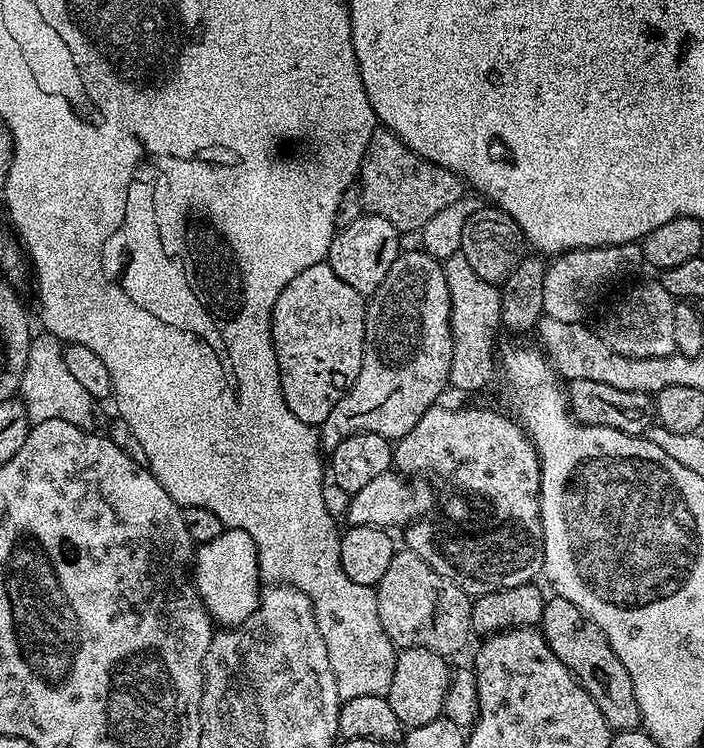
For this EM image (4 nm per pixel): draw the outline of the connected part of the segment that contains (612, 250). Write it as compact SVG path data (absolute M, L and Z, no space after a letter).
M639 243L615 244L609 248L579 248L573 252L562 252L544 270L546 283L542 286L544 316L558 318L558 322L579 324L585 318L588 307L604 292L611 280L616 280L627 268L641 263Z

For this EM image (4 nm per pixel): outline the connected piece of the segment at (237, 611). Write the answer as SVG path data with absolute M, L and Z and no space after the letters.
M225 528L218 538L210 538L210 542L199 545L194 552L194 583L217 625L235 626L246 622L260 604L262 591L254 538L241 528Z

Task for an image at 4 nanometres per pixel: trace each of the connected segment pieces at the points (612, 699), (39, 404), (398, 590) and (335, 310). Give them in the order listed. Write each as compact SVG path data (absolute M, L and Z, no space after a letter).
M553 595L544 605L544 616L540 620L550 650L570 674L594 698L598 710L602 710L602 718L606 718L608 727L616 732L631 732L641 727L638 698L634 696L634 682L630 682L630 674L626 674L626 666L618 662L618 654L610 646L610 642L602 634L602 630L587 616L581 614L574 602L566 602L566 598Z
M45 331L35 333L27 352L26 370L23 372L18 394L32 424L62 420L84 431L91 431L95 427L93 424L96 402L83 389L83 385L71 376L64 358L64 349L63 341L56 335Z
M397 550L375 590L382 630L386 630L397 649L425 648L452 658L467 646L468 636L473 635L472 600L468 593L435 572L418 554Z
M326 262L315 264L314 266L306 266L306 270L302 270L302 274L298 274L298 278L293 278L292 281L286 282L286 290L282 290L282 294L278 294L278 298L274 302L274 310L272 311L272 345L276 351L276 361L280 371L280 385L282 386L284 401L286 406L290 406L294 418L302 418L302 422L319 426L323 424L324 419L330 414L330 410L334 410L334 406L338 406L338 402L358 378L358 370L362 370L367 317L368 305L365 297L358 290L354 290L354 286L346 286L346 282L342 282L342 278L338 278L338 274L334 274L332 267Z

